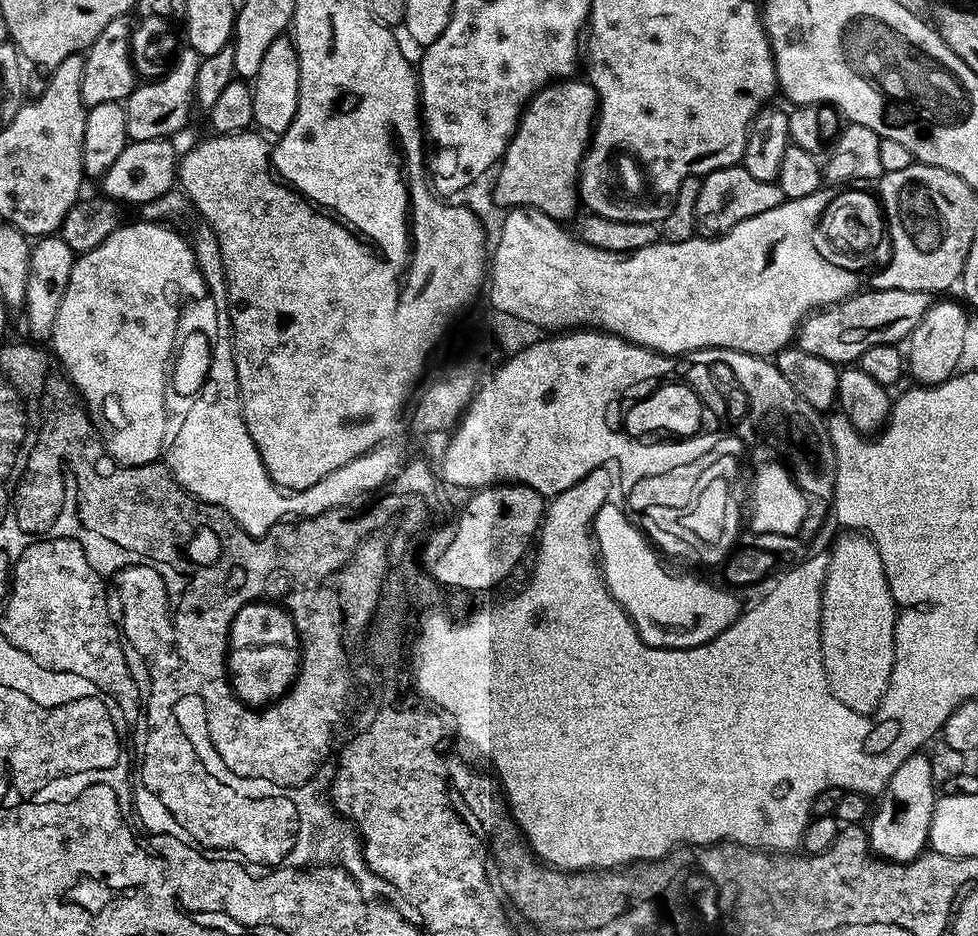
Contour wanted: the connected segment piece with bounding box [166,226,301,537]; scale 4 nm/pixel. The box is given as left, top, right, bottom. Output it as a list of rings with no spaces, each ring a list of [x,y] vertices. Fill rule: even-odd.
[[[201,227],[201,232],[194,239],[196,264],[204,279],[207,295],[212,296],[214,306],[217,307],[217,336],[211,341],[212,365],[207,380],[200,388],[199,395],[188,405],[188,413],[180,420],[181,429],[172,444],[166,448],[166,463],[172,472],[172,477],[185,488],[197,501],[213,504],[217,510],[225,512],[233,520],[241,532],[251,536],[264,536],[277,524],[287,521],[288,515],[298,513],[301,501],[291,491],[279,488],[270,478],[264,460],[254,446],[254,438],[246,430],[246,422],[240,405],[240,387],[238,386],[238,370],[232,353],[232,319],[228,313],[228,287],[224,281],[224,267],[222,254],[211,228]]]

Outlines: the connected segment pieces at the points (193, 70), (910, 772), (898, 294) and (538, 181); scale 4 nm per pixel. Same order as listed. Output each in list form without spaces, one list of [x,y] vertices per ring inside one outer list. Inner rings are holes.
[[[187,46],[181,47],[174,63],[163,76],[141,83],[130,93],[124,104],[129,141],[175,137],[175,132],[187,122],[188,115],[194,109],[196,75],[201,63],[202,58],[195,50]]]
[[[917,754],[906,758],[894,770],[890,782],[882,793],[884,801],[880,804],[880,816],[873,815],[867,825],[868,843],[879,859],[894,864],[909,864],[929,847],[928,831],[938,799],[938,781],[932,776],[927,755]]]
[[[914,290],[867,291],[853,294],[839,304],[829,304],[827,308],[805,316],[800,327],[796,329],[795,343],[802,350],[806,350],[806,354],[826,358],[837,366],[848,366],[859,361],[860,355],[870,350],[870,346],[899,345],[905,341],[934,301],[929,293]]]
[[[587,79],[561,80],[553,82],[547,88],[541,88],[520,115],[516,132],[508,142],[508,149],[495,173],[496,185],[492,196],[505,206],[528,205],[549,215],[550,218],[567,222],[576,212],[576,179],[580,176],[580,163],[585,163],[590,148],[594,121],[598,116],[598,97]]]

